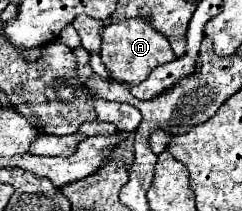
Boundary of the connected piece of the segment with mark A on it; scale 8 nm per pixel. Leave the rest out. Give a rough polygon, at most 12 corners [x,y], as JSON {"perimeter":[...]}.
{"perimeter":[[145,18],[103,28],[101,60],[115,80],[137,84],[175,60]]}

